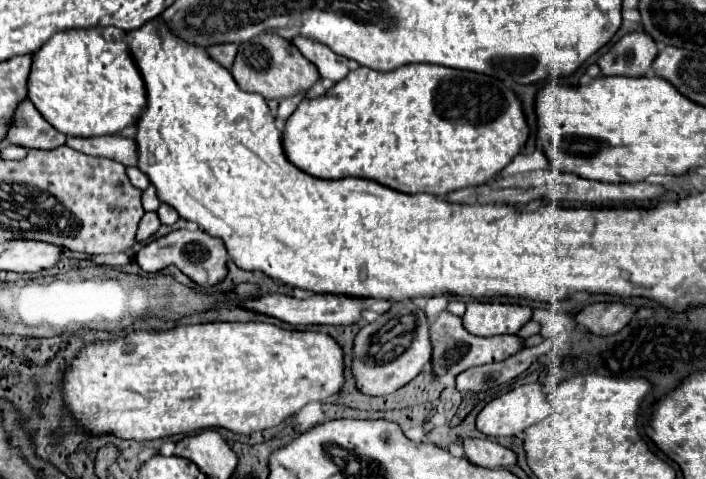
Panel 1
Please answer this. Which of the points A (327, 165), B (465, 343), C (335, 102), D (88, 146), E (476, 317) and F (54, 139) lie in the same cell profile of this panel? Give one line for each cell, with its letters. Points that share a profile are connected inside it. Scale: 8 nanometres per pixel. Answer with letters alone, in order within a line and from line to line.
A C
B
D
E
F

